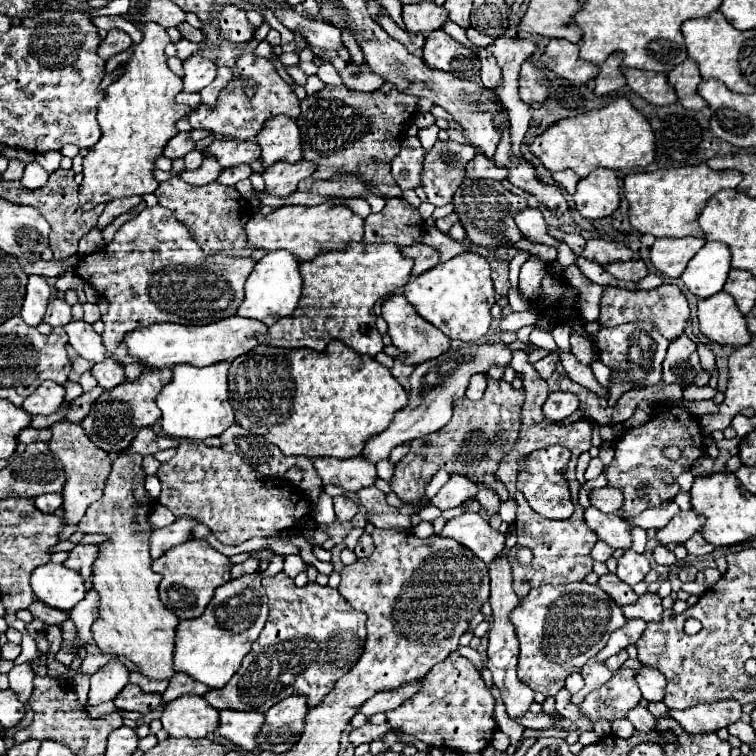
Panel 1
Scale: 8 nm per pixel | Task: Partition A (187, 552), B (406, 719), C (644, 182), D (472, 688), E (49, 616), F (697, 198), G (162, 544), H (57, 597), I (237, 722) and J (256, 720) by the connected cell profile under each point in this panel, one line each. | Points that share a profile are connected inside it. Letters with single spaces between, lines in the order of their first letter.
A
B D
C F
E
G
H
I J

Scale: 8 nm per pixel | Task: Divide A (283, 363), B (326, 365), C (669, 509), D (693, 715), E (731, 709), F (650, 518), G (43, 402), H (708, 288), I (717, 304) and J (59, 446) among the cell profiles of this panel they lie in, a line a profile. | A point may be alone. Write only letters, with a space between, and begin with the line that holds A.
A B
C F
D E
G
H
I
J

